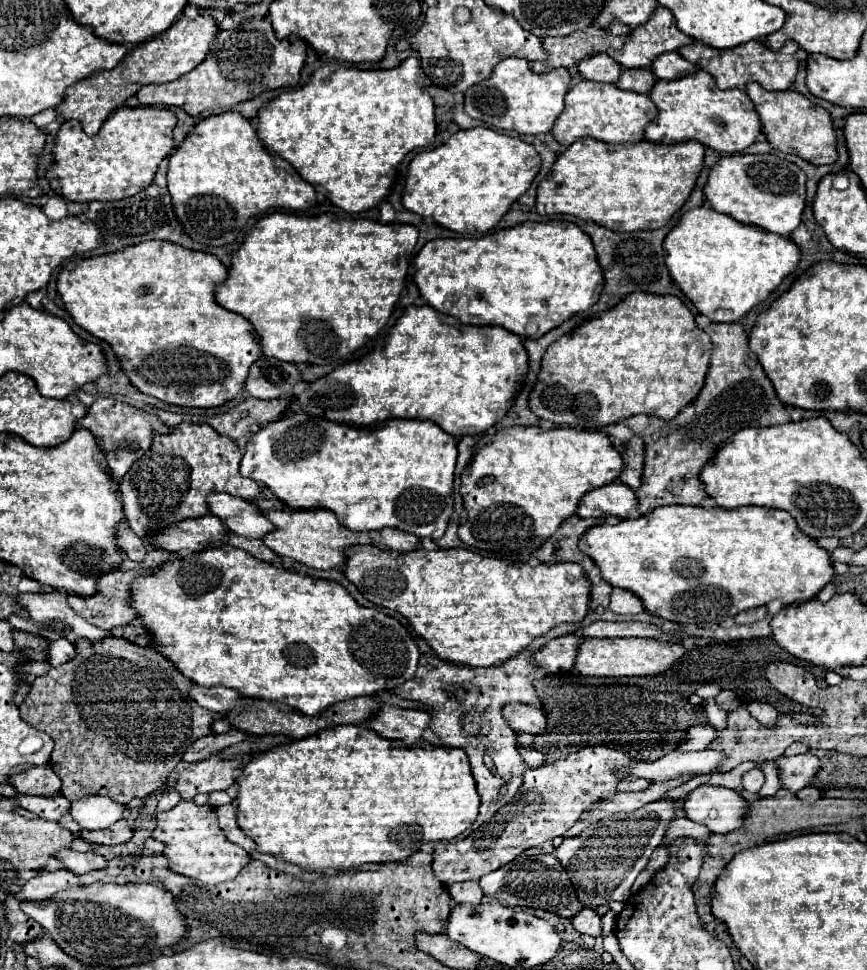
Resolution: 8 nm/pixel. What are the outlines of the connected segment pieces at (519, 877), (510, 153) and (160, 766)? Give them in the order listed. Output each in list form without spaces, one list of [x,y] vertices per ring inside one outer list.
[[[520,854],[508,866],[502,866],[500,870],[480,878],[480,886],[486,896],[500,894],[500,902],[504,902],[508,906],[540,908],[540,910],[548,910],[548,912],[568,918],[568,920],[572,920],[584,908],[584,904],[578,900],[578,896],[574,892],[574,886],[570,882],[568,874],[564,872],[558,858],[554,858],[552,854],[538,854],[538,856]]]
[[[482,126],[458,130],[448,142],[416,154],[410,162],[402,206],[418,216],[430,216],[458,234],[486,234],[502,220],[512,202],[526,192],[540,164],[534,146],[518,138]]]
[[[106,636],[98,642],[78,640],[74,646],[76,656],[70,662],[50,668],[44,676],[34,680],[26,700],[18,708],[20,716],[54,740],[50,766],[62,780],[60,792],[68,800],[98,794],[126,804],[132,798],[146,798],[166,786],[168,774],[176,768],[176,762],[182,760],[184,750],[188,750],[196,738],[210,732],[214,714],[188,698],[190,682],[184,682],[184,674],[150,646],[142,648],[114,636]]]

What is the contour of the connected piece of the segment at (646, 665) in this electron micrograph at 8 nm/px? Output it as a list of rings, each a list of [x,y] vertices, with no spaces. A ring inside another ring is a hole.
[[[586,638],[578,646],[574,670],[582,676],[654,676],[662,674],[682,658],[684,648],[652,638]]]

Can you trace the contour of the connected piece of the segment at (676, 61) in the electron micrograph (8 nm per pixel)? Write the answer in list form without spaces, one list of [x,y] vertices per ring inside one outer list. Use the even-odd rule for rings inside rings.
[[[666,52],[666,54],[660,54],[660,56],[652,62],[650,70],[652,70],[652,74],[654,74],[656,78],[664,78],[664,80],[682,78],[684,74],[696,72],[696,68],[694,68],[688,60],[680,58],[678,52]]]

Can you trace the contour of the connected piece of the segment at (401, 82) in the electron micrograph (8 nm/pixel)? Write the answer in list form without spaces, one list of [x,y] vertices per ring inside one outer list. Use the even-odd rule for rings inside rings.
[[[414,56],[390,70],[360,70],[355,66],[330,63],[318,68],[302,88],[282,92],[268,106],[260,108],[256,132],[262,146],[270,154],[290,162],[316,192],[322,192],[344,212],[358,214],[374,208],[390,192],[396,166],[410,150],[434,144],[434,102],[420,80],[420,64]]]

